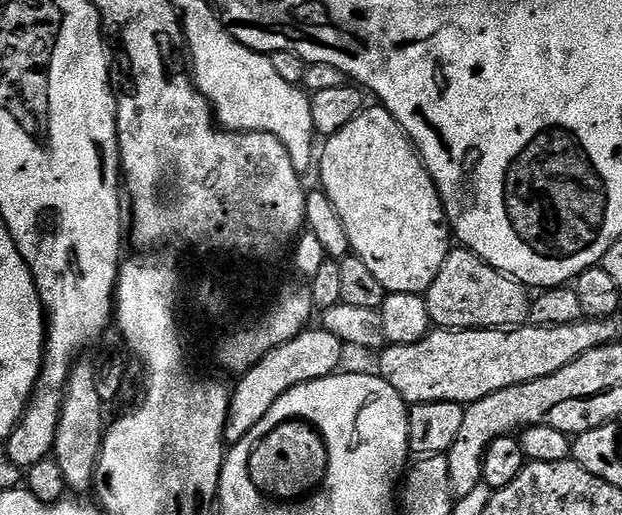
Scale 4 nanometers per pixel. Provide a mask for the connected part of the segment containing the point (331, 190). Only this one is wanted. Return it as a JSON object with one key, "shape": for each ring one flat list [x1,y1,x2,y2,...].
{"shape":[[378,104,368,105,357,117,349,120,349,124,345,124,345,128,341,128,341,132,337,132,322,143,321,153,317,158,317,170,318,166,319,178,323,181,320,182,321,188,327,193,329,200,333,200,333,208,337,208,337,216,341,216,341,224,345,224,345,232,349,232,351,254,365,260,369,272,373,272,373,276,377,276,377,280,381,280,381,284,387,289,388,294,409,292,410,294,426,295,428,288,433,284,433,280,437,280,437,272,441,272,448,254,453,249,453,235,451,225,447,223,447,213,443,207,439,190,435,186,435,181,431,179,431,174,427,170,427,165,420,158,419,151,416,150,405,131,397,124,395,117]]}

